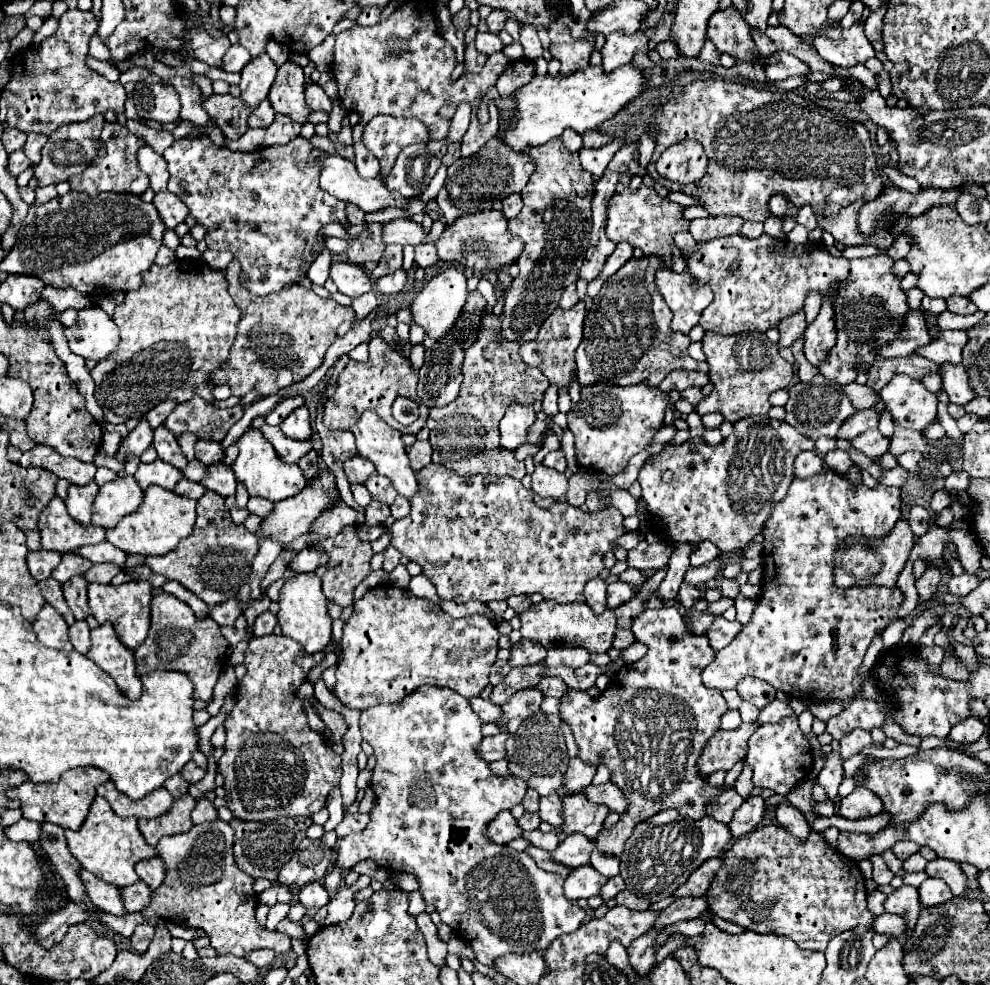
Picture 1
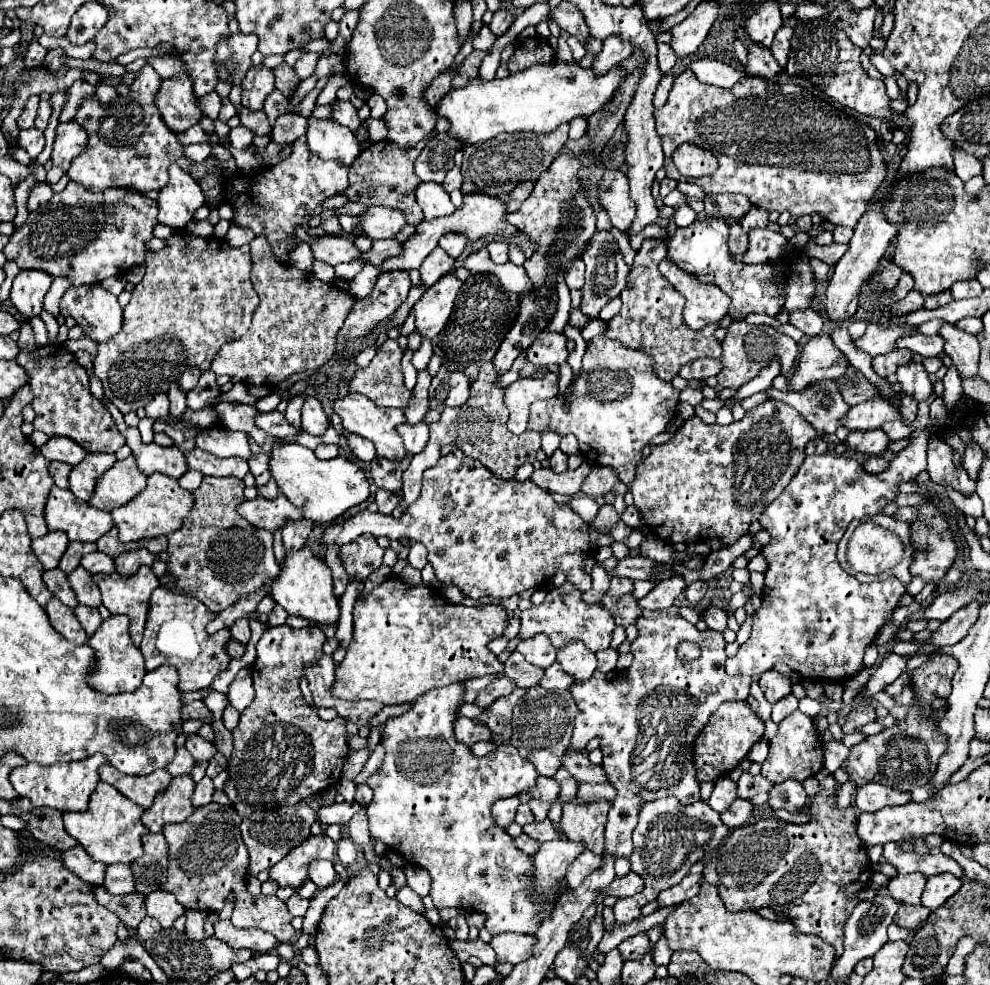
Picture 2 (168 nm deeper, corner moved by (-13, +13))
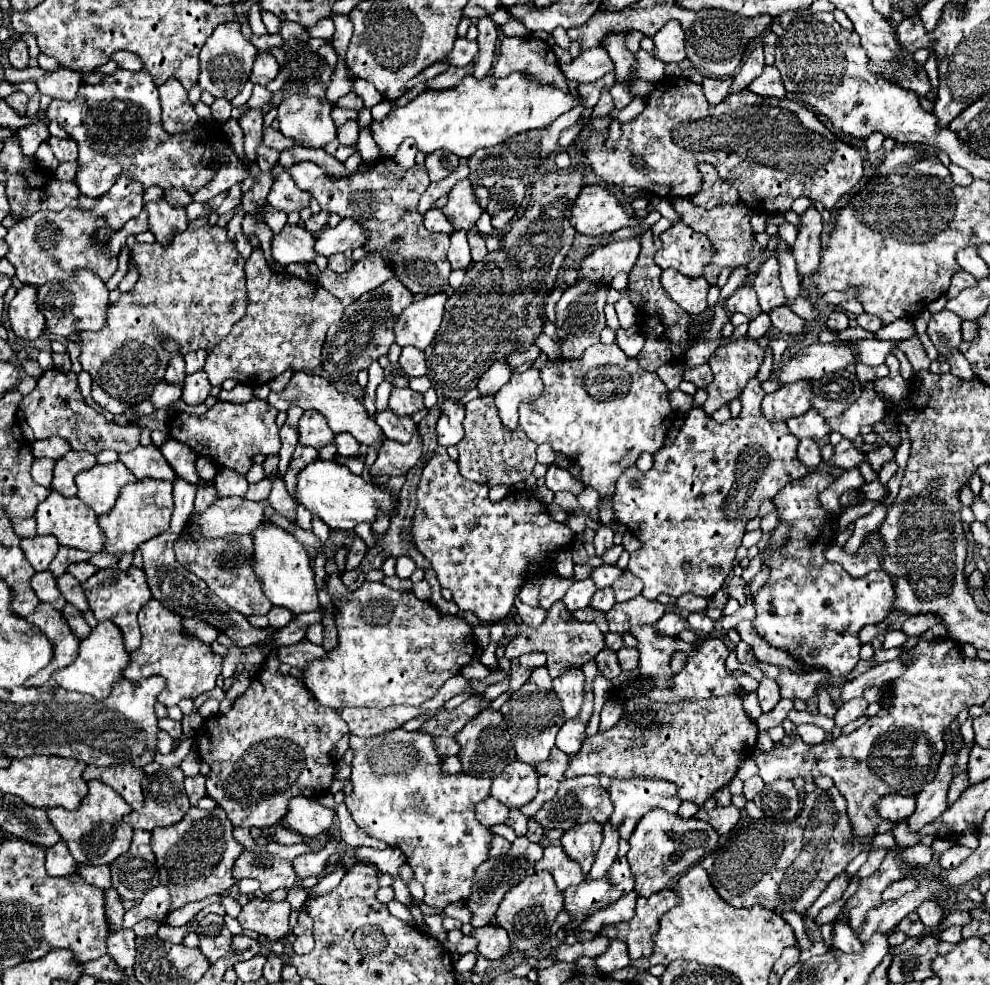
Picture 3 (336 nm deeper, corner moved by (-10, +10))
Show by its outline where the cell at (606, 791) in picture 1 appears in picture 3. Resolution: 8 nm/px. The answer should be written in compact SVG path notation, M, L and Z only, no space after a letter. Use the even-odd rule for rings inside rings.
M553 748L549 760L539 762L539 764L535 766L535 772L537 772L539 776L549 776L549 778L555 778L555 780L561 782L565 768L567 768L567 754L563 754L559 748Z

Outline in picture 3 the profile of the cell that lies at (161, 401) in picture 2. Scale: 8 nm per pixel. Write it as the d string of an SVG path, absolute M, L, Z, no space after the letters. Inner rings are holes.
M161 380L161 382L155 386L155 390L153 390L153 394L151 394L151 400L153 400L153 406L159 410L159 408L167 408L167 406L169 406L171 402L175 402L181 394L183 394L183 392L181 392L181 388L179 388L177 384L169 384L169 382Z

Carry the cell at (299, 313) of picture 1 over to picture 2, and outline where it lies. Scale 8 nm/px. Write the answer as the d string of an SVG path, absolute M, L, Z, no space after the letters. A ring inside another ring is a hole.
M262 235L254 237L250 251L250 279L260 297L260 305L254 311L246 335L226 343L218 351L212 361L212 371L216 375L240 377L246 385L278 385L294 373L318 371L334 355L336 335L354 309L354 295L332 283L322 283L312 273L274 263L270 245Z

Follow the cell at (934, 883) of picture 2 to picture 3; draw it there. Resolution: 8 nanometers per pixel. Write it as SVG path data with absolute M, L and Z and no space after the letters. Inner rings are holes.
M923 902L923 904L919 906L917 914L919 914L921 922L923 922L927 928L935 928L935 926L941 924L945 912L943 912L941 904L935 904L935 902Z

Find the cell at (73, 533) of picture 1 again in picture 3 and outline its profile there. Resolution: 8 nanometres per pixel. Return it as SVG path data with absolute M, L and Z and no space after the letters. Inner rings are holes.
M55 490L49 494L47 500L43 500L37 506L37 534L51 534L59 540L61 546L79 548L79 550L87 550L93 554L103 550L103 532L99 530L95 512L85 502L81 502L77 496L63 498L61 494L55 494Z

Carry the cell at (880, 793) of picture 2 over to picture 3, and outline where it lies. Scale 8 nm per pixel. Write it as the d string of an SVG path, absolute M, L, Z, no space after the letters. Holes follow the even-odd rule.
M891 794L891 796L879 800L877 812L879 812L883 818L901 822L901 820L907 820L907 818L913 814L915 802L917 802L915 796L899 796L899 794Z

